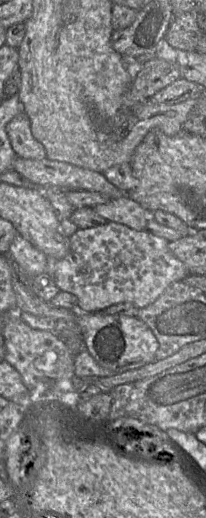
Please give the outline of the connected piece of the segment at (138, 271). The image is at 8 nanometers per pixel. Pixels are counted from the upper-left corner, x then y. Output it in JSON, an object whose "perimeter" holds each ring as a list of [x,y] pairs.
{"perimeter":[[[107,221],[106,224],[98,226],[96,228],[78,229],[70,238],[70,252],[68,255],[56,262],[56,270],[53,276],[53,280],[60,291],[69,292],[74,294],[78,299],[78,311],[83,313],[95,313],[103,311],[104,309],[119,303],[129,302],[141,309],[154,303],[159,296],[165,291],[165,289],[176,281],[183,281],[188,275],[188,269],[186,266],[176,258],[169,250],[169,241],[162,237],[155,236],[153,234],[134,230],[126,225]]]}

